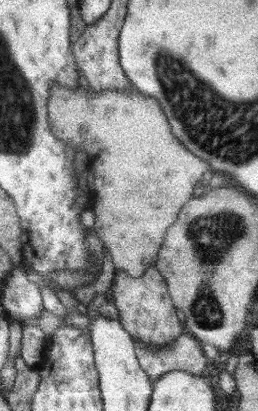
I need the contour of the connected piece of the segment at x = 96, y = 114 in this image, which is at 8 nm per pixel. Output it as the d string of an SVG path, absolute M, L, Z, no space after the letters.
M53 82L47 112L53 132L77 152L87 152L90 158L96 174L93 200L96 223L93 229L103 237L115 270L125 271L135 278L145 275L149 268L156 266L167 233L193 198L205 172L212 169L211 163L187 149L171 130L161 103L133 85L127 90L97 92L92 87L87 91L80 86L67 88Z

